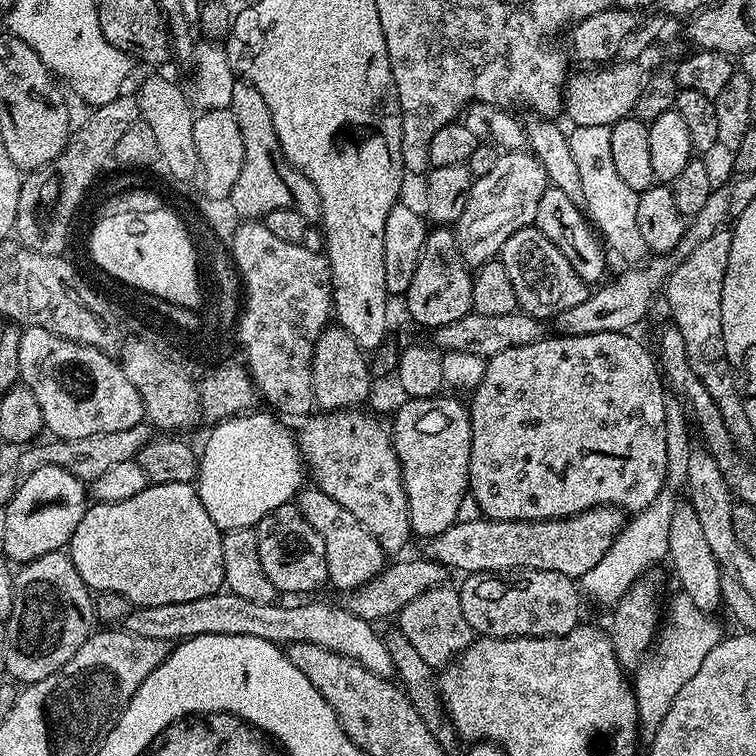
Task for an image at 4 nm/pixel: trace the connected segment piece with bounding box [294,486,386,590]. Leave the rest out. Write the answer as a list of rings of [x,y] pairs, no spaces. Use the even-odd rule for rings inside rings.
[[[315,486],[301,487],[294,503],[302,518],[306,518],[306,522],[310,522],[314,530],[318,530],[322,546],[326,546],[326,570],[331,587],[344,588],[343,590],[361,588],[384,571],[386,553],[378,538],[374,538],[374,534],[370,534],[370,530],[366,530],[366,526],[362,526],[362,522],[358,522],[358,518],[350,514],[350,510],[346,510],[346,506],[338,506],[338,502],[330,498],[330,494]]]

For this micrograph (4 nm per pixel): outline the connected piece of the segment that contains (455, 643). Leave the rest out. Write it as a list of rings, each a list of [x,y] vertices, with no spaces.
[[[441,586],[434,590],[426,590],[426,594],[418,594],[410,606],[400,611],[398,629],[407,637],[407,641],[418,650],[419,656],[432,669],[443,670],[461,656],[471,646],[474,633],[470,622],[466,622],[466,614],[462,614],[460,593],[455,587]]]

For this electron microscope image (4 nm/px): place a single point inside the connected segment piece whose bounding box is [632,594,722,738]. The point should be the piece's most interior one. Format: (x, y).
(690, 634)

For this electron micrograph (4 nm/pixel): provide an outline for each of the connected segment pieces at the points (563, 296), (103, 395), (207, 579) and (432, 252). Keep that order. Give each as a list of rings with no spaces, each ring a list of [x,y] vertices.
[[[534,226],[510,234],[498,259],[506,266],[506,274],[510,274],[519,311],[527,312],[529,316],[554,318],[562,310],[570,310],[570,306],[586,302],[590,295],[590,286],[578,278],[574,266],[566,262],[566,254],[562,254],[558,246],[554,246],[554,242]]]
[[[24,328],[18,342],[19,383],[34,390],[42,406],[44,426],[62,440],[90,438],[114,430],[130,430],[145,419],[142,398],[119,363],[109,353],[100,352],[73,340],[63,340],[50,330]]]
[[[149,484],[142,494],[134,494],[134,498],[126,498],[122,502],[110,502],[101,504],[99,502],[89,503],[87,510],[82,514],[82,522],[78,522],[78,530],[74,530],[72,539],[68,542],[66,549],[71,556],[82,582],[93,593],[113,591],[114,594],[122,594],[138,608],[146,606],[166,606],[166,602],[194,602],[194,598],[206,598],[210,594],[221,591],[224,588],[224,567],[222,566],[222,529],[206,514],[206,506],[202,506],[200,494],[192,484]]]
[[[436,226],[429,231],[424,243],[424,256],[414,270],[414,282],[410,282],[406,293],[408,312],[416,324],[435,330],[458,322],[467,312],[472,311],[472,272],[460,257],[456,244],[456,233],[451,227]]]

